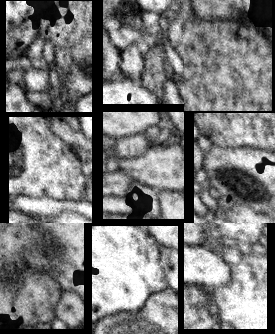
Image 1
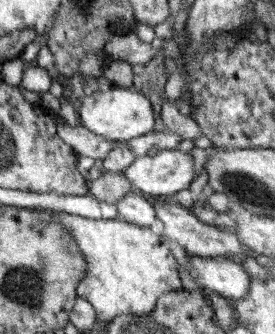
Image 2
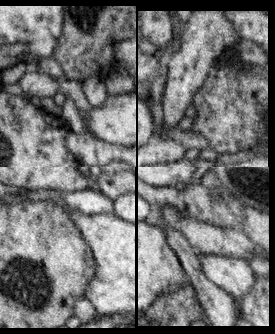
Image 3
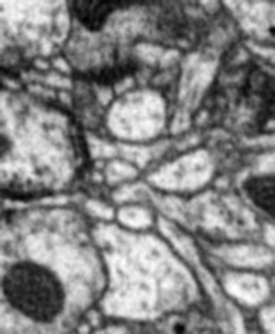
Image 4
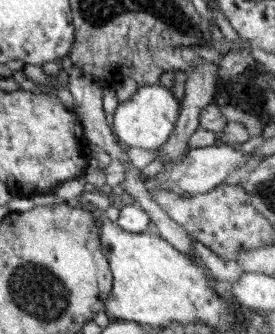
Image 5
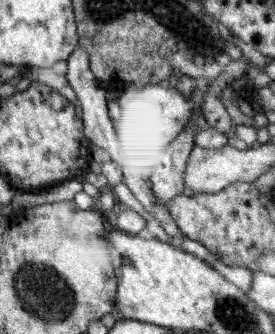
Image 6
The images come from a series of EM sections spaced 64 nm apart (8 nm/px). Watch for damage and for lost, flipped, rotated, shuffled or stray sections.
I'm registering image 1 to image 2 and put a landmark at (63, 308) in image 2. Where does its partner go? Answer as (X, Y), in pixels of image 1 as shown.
(55, 303)

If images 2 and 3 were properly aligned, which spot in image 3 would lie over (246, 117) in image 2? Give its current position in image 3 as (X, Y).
(239, 127)

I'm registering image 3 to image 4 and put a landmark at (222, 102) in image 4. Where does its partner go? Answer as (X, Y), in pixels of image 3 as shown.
(215, 112)

